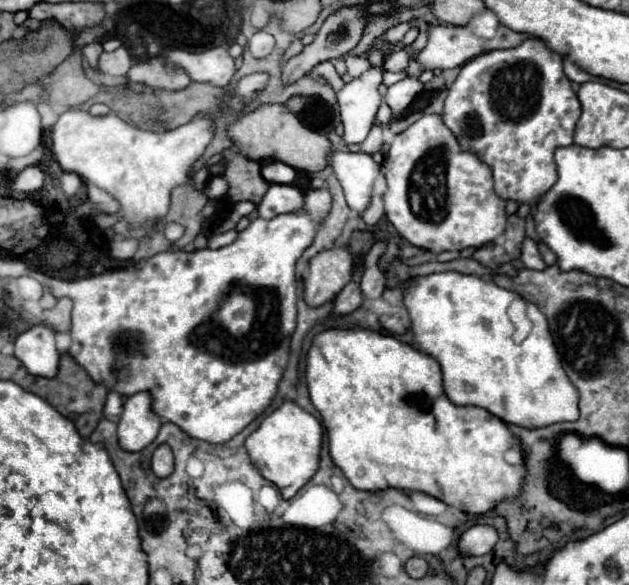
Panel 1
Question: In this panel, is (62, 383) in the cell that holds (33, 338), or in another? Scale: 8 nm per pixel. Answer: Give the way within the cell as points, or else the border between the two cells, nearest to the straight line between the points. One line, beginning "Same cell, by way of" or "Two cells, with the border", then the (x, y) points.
Two cells, with the border (14, 356), (32, 375), (47, 378), (58, 375), (61, 357)

